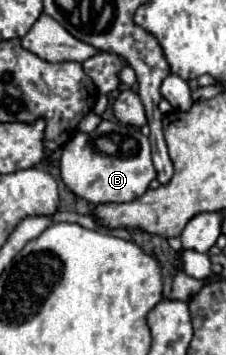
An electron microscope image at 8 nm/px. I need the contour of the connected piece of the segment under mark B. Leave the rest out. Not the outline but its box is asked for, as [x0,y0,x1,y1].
[60,120,158,204]

